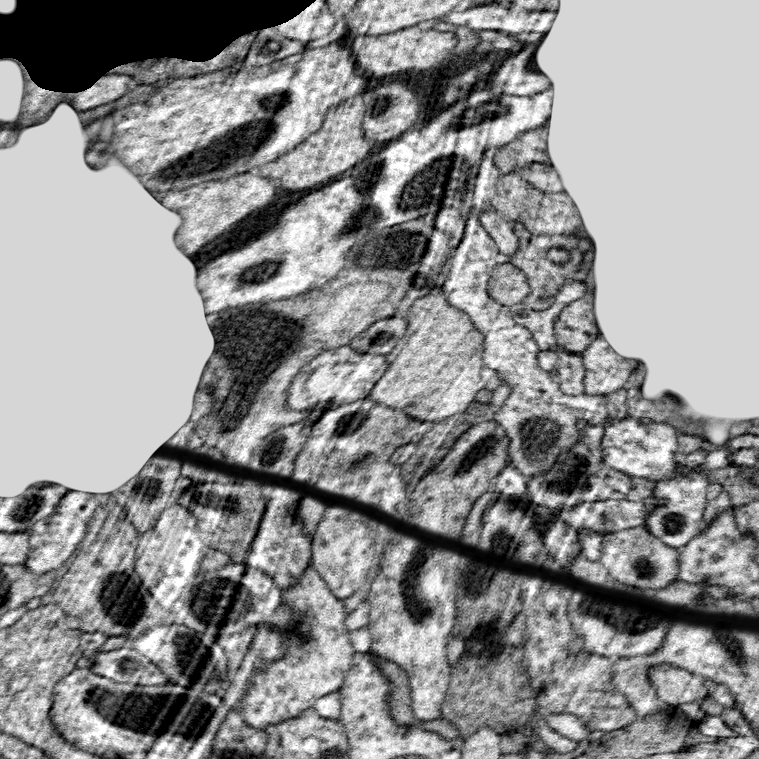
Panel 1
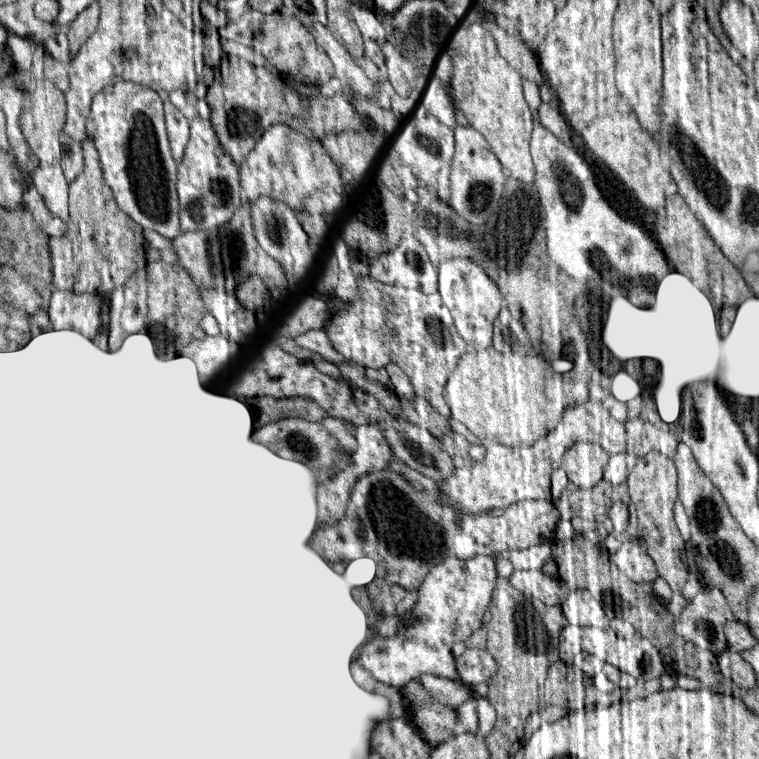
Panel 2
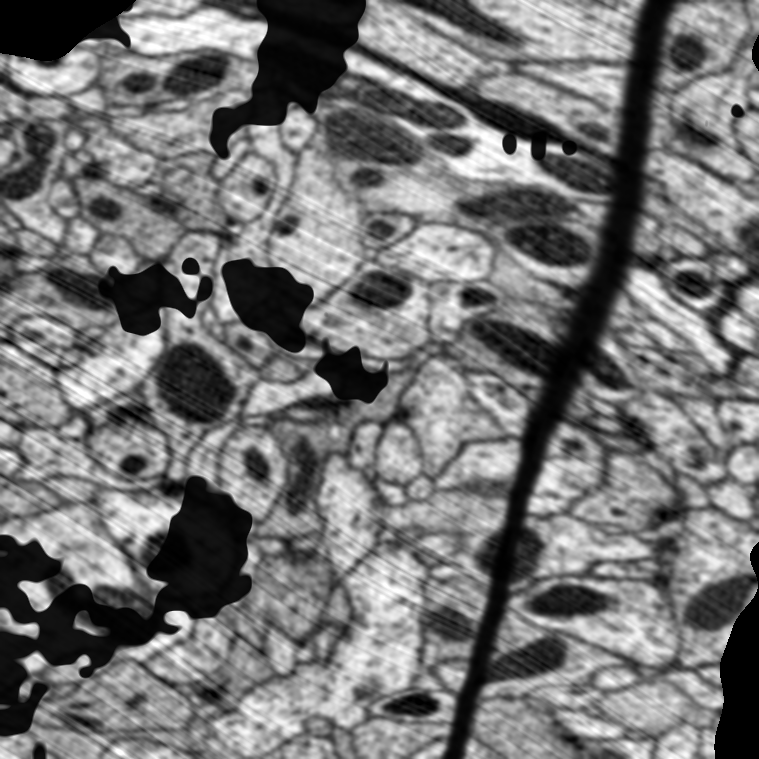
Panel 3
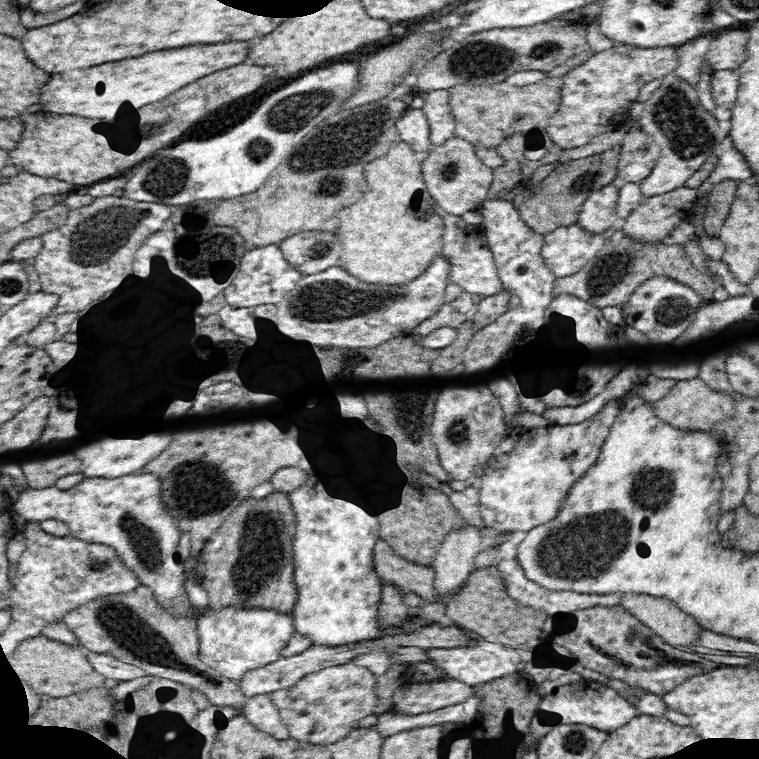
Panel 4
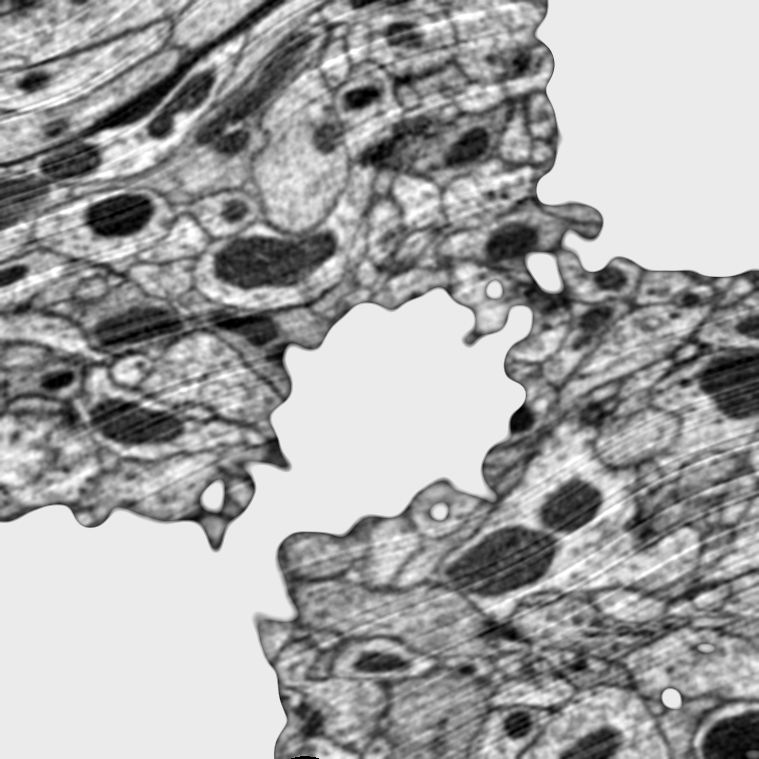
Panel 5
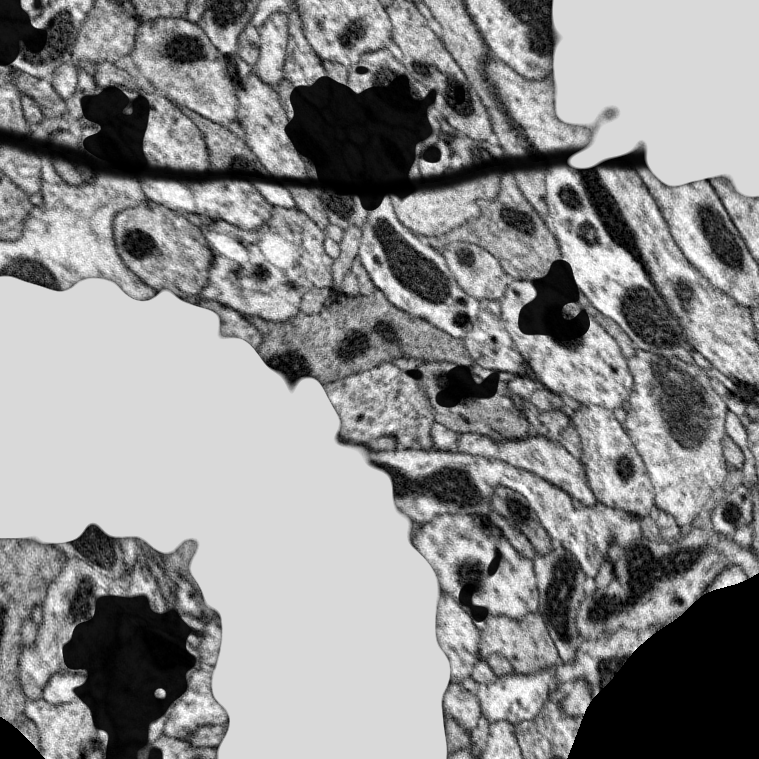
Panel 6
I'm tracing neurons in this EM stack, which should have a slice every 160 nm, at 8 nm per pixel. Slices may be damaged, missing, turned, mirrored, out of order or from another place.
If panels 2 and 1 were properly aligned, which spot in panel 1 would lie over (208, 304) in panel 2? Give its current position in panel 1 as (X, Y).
(298, 696)

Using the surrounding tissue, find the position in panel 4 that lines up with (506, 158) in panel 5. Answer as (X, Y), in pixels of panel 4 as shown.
(595, 205)

